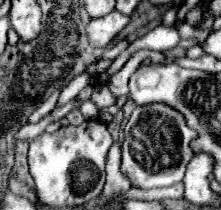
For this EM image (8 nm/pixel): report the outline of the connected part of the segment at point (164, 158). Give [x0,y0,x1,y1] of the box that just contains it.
[120,104,196,188]

